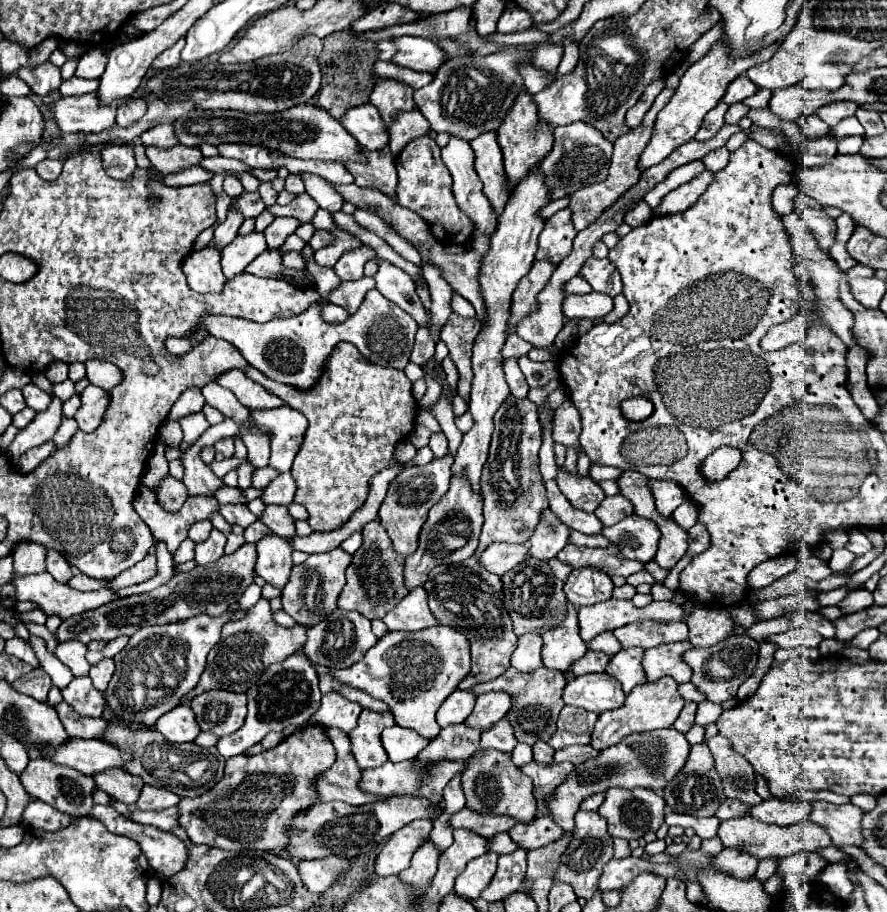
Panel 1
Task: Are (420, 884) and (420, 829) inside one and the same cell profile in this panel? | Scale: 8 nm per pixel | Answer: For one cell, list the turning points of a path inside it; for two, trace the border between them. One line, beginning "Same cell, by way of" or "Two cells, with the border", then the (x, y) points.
Two cells, with the border (399, 875), (410, 866), (415, 850), (429, 838)

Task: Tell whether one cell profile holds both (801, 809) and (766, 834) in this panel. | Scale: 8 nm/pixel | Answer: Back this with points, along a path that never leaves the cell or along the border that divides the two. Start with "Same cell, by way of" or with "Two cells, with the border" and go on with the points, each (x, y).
Two cells, with the border (749, 814), (764, 823), (779, 826), (790, 826), (810, 816)

